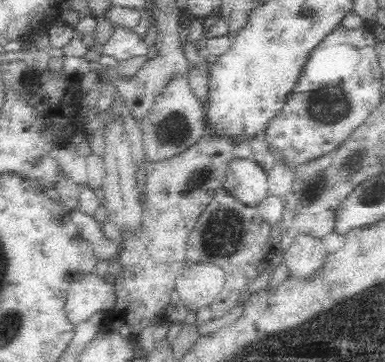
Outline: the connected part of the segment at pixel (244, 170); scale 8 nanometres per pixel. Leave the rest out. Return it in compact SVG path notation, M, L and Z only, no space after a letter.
M250 156L235 158L222 187L244 204L256 207L269 194L267 171Z

